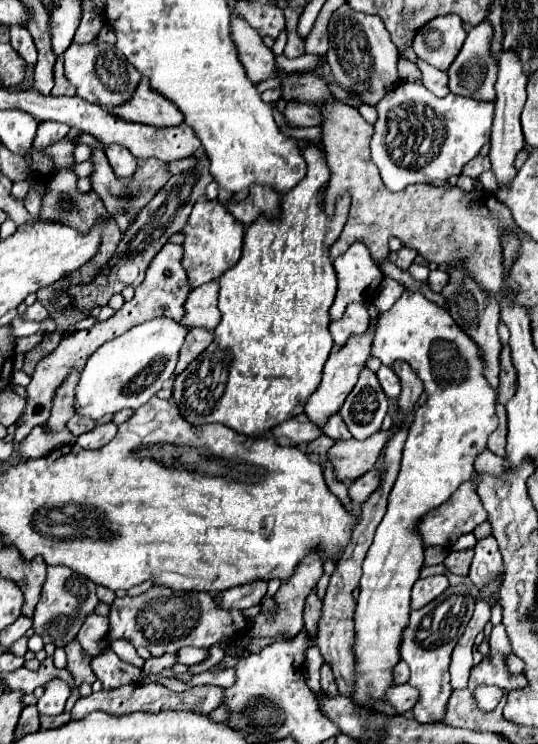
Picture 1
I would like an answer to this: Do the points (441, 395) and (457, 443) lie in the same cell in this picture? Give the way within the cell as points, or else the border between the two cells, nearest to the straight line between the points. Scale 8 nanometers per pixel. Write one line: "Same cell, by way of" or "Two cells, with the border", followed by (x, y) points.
Same cell, by way of (447, 434)

